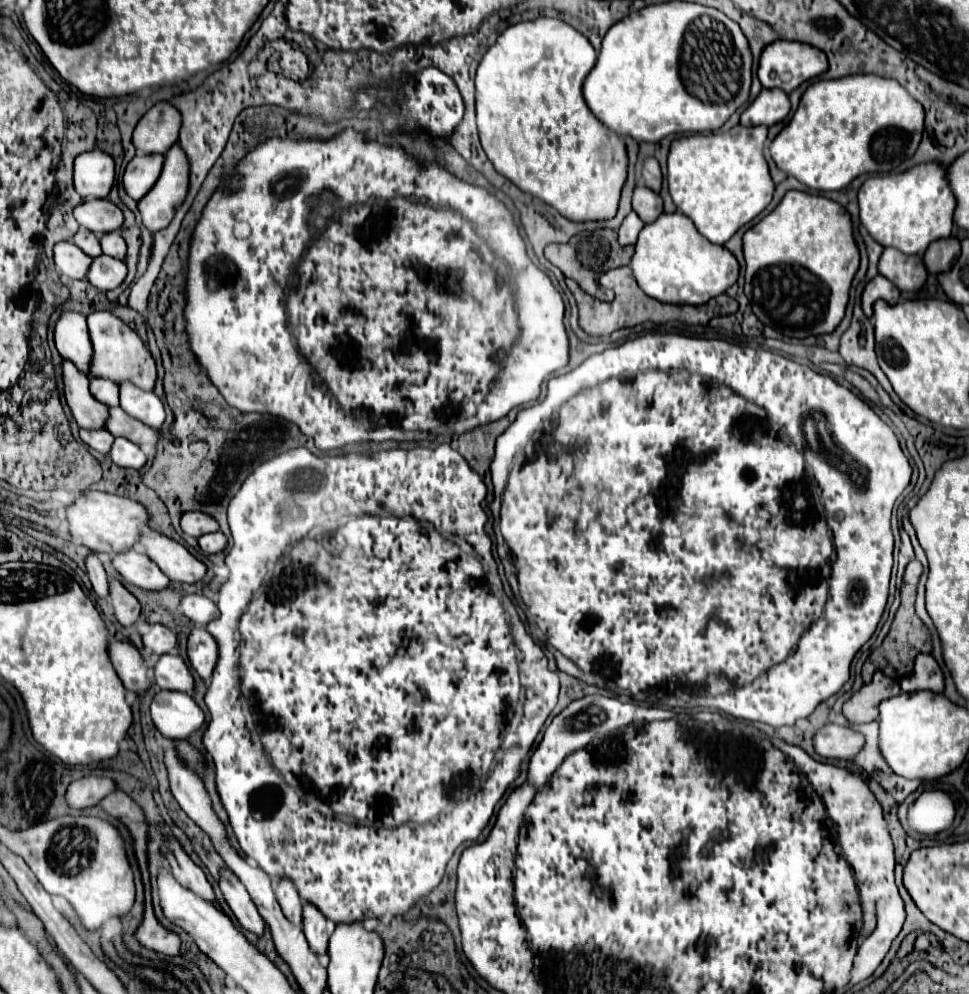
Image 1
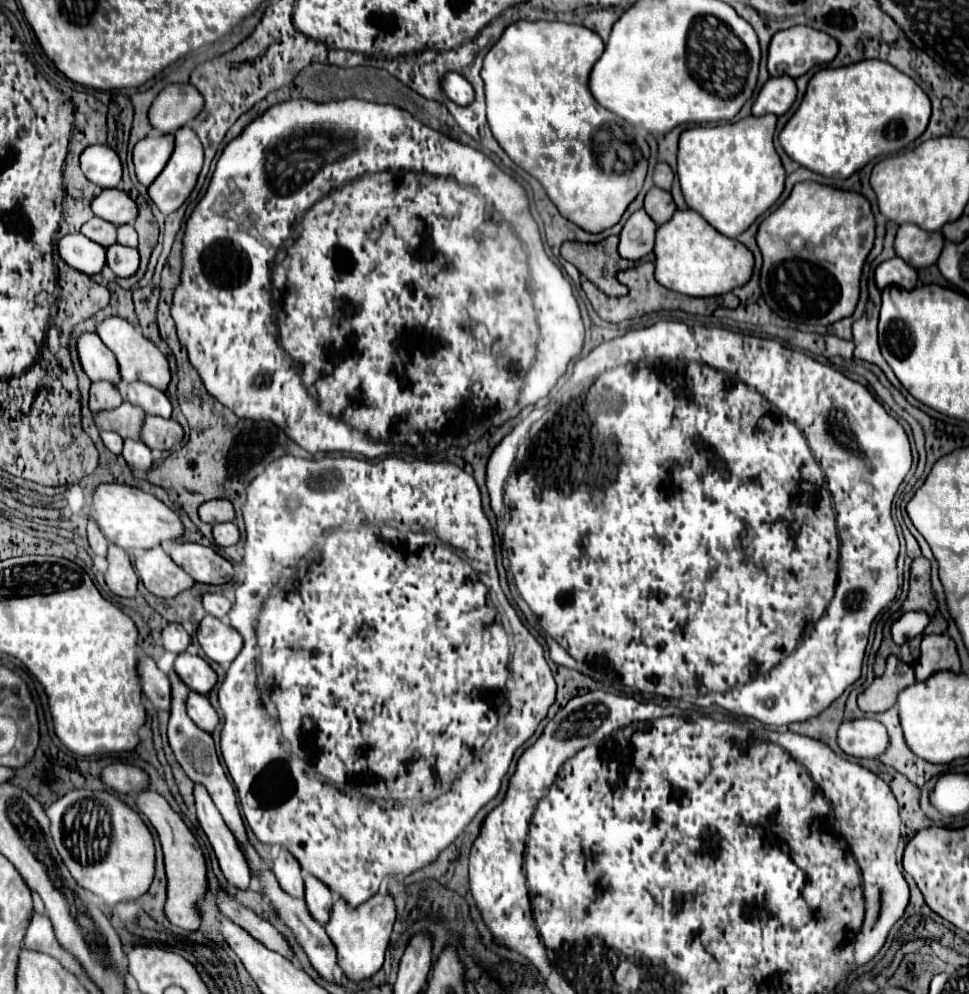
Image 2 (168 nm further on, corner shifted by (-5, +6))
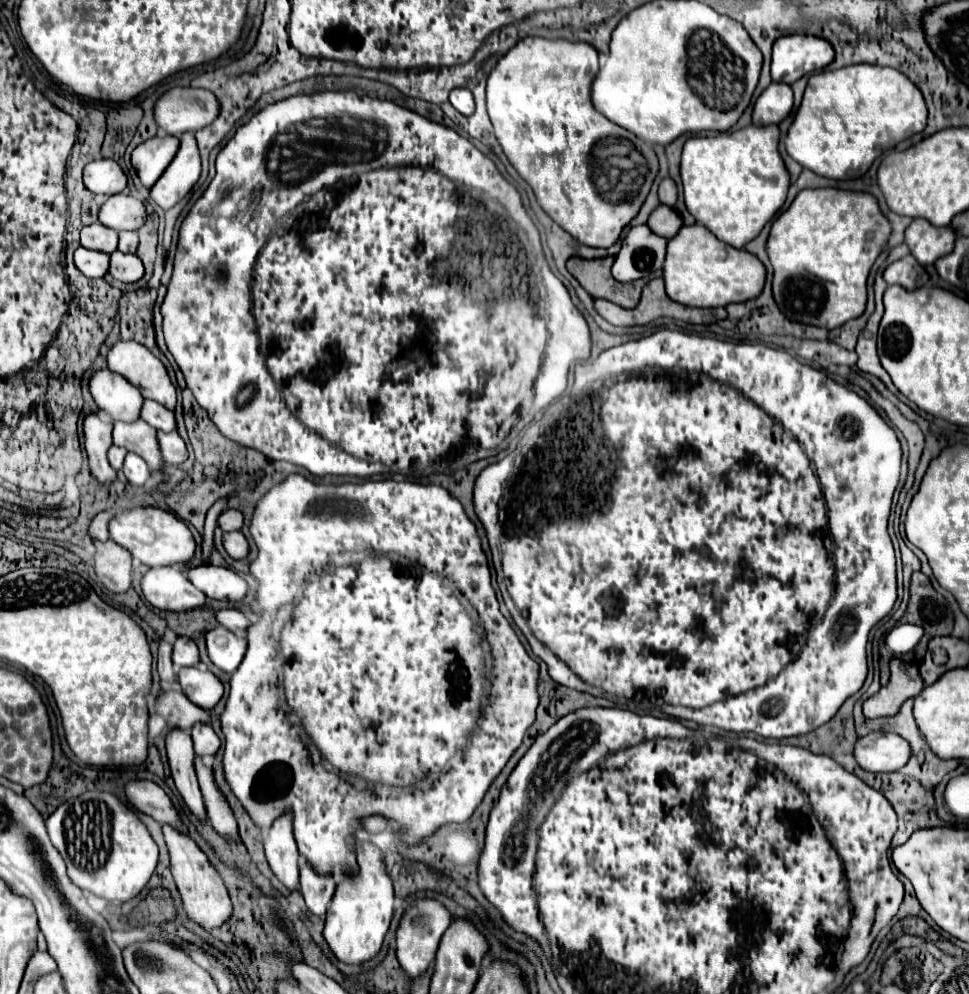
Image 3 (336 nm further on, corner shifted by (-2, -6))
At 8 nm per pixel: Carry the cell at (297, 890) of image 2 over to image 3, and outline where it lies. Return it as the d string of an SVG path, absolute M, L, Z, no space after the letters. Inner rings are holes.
M281 816L273 828L265 834L265 854L267 862L277 876L277 880L289 890L299 890L299 852L293 838L291 816Z

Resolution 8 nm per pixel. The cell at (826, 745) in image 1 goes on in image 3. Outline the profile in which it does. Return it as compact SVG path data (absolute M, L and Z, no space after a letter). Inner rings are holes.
M871 732L857 738L853 756L867 772L895 772L909 760L909 744L891 732Z

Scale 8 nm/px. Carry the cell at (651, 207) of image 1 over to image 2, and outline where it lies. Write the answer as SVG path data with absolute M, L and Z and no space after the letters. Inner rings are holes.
M654 186L654 188L646 194L644 210L646 210L648 216L660 226L660 224L664 224L664 222L668 222L668 220L672 218L672 214L676 212L676 204L674 204L670 192Z

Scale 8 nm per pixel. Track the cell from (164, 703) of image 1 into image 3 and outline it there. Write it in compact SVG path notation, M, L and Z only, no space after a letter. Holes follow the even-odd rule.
M207 722L193 724L191 738L193 738L193 746L195 746L197 756L213 756L221 746L219 736L211 728L211 724L207 724Z

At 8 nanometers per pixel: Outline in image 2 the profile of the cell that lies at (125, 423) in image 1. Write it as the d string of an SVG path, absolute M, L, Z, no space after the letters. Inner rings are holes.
M146 416L142 428L142 442L152 450L172 450L174 444L182 442L184 430L176 420L158 416Z

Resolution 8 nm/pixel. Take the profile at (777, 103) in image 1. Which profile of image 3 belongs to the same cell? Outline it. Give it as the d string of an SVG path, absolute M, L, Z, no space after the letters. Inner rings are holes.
M773 82L755 102L753 106L753 124L765 126L765 124L779 124L789 116L793 108L793 90L789 84L777 84Z

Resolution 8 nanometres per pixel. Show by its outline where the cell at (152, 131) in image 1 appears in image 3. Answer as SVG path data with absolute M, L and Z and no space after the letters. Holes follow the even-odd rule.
M171 88L155 104L155 122L161 132L169 136L181 136L185 132L197 132L217 118L217 98L207 90L195 88Z

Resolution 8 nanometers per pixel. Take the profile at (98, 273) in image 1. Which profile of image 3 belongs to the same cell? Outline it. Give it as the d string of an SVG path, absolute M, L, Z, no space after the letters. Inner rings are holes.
M113 252L109 274L121 282L137 282L143 276L143 262L135 254Z

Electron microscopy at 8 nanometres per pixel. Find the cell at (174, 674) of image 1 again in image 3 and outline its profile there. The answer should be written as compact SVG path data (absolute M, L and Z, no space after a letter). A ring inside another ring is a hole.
M181 668L179 684L183 694L203 710L213 710L213 706L223 696L223 684L209 670L199 668Z

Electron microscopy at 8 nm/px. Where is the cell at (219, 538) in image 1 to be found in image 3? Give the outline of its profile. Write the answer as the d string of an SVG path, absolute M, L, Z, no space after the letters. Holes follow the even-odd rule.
M241 532L223 534L223 548L231 558L245 558L249 552L249 544Z

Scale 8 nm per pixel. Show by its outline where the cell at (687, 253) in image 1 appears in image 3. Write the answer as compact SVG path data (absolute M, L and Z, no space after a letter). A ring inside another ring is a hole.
M683 226L669 242L665 256L665 292L673 302L693 308L717 308L759 296L765 266L749 252L717 240L705 226Z

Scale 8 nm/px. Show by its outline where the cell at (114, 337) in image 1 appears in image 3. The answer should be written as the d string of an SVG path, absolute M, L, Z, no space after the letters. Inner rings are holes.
M117 340L109 354L107 354L107 366L113 370L113 372L119 372L125 380L129 380L135 388L139 388L141 396L143 398L149 398L149 400L155 400L159 404L163 404L165 408L173 410L175 408L175 402L177 402L177 392L175 392L175 386L171 384L171 378L163 366L163 362L159 358L155 358L145 346L137 344L137 342L131 342L131 340Z

